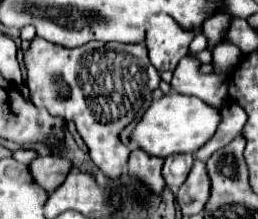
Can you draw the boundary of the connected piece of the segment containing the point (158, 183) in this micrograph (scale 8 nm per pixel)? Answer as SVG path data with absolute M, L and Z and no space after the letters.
M133 149L129 155L129 175L139 177L149 189L161 193L165 187L165 179L161 175L163 159L157 159L141 149Z

